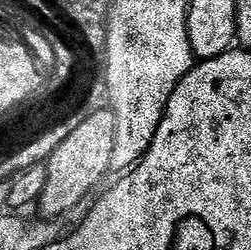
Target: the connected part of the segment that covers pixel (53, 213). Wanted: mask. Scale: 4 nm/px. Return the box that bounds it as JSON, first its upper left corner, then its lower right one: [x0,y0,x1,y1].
[39,107,115,219]

